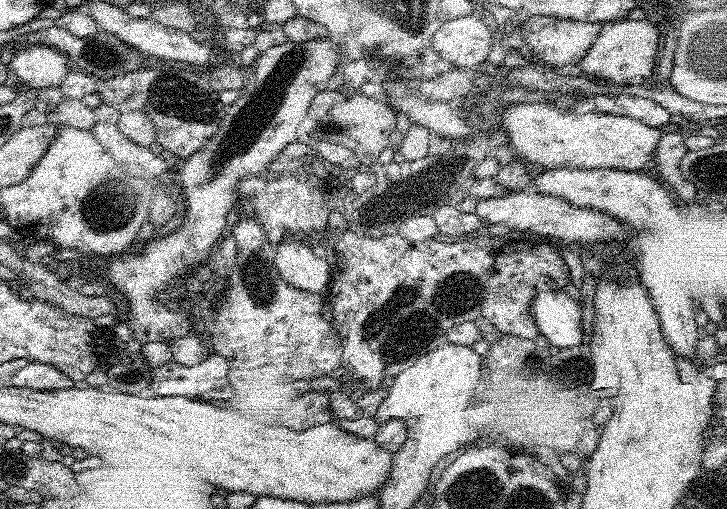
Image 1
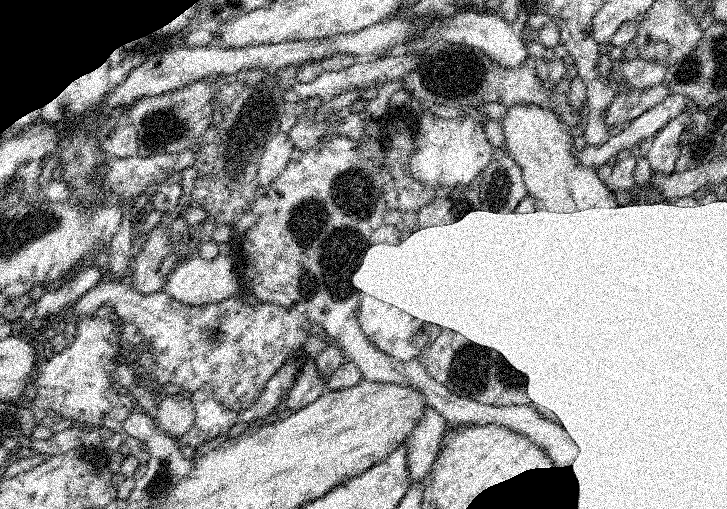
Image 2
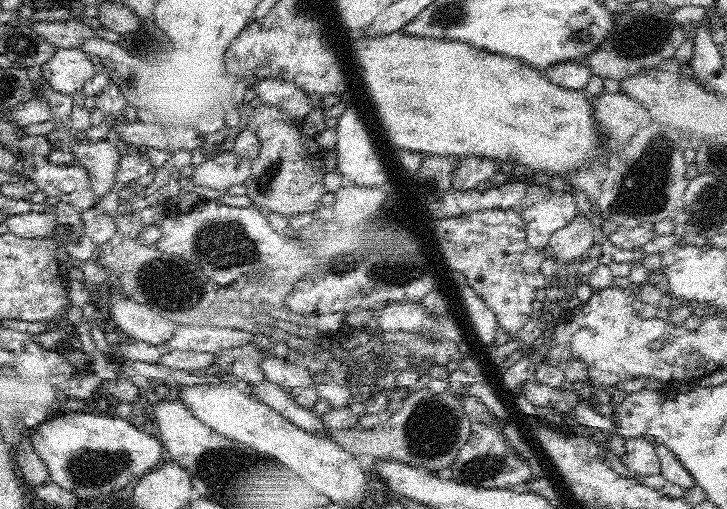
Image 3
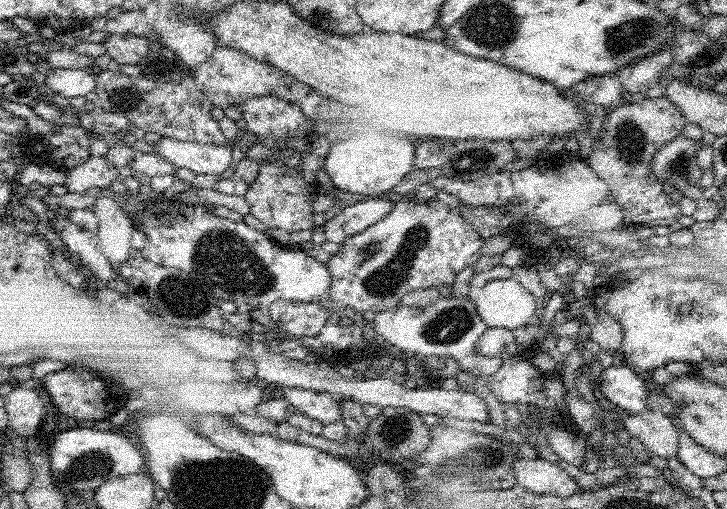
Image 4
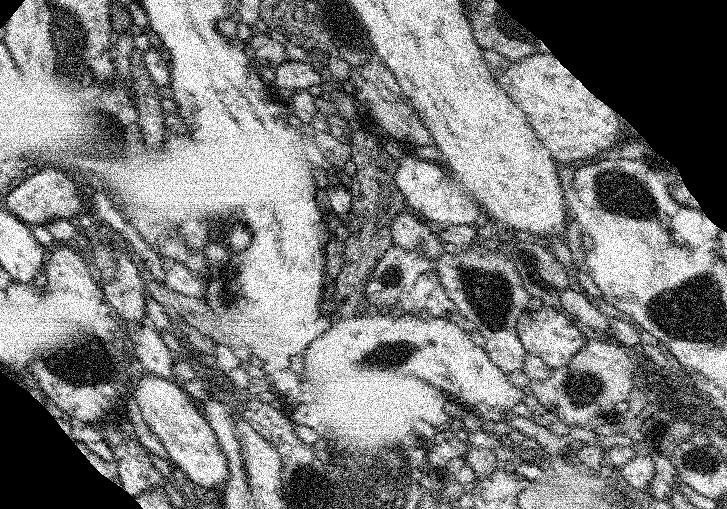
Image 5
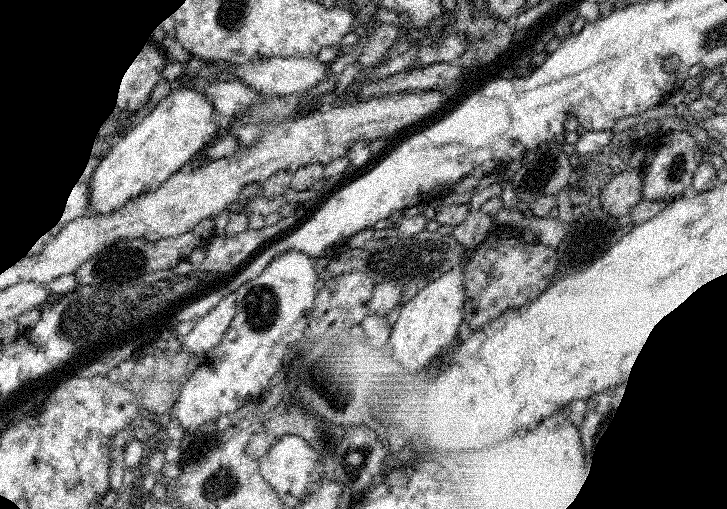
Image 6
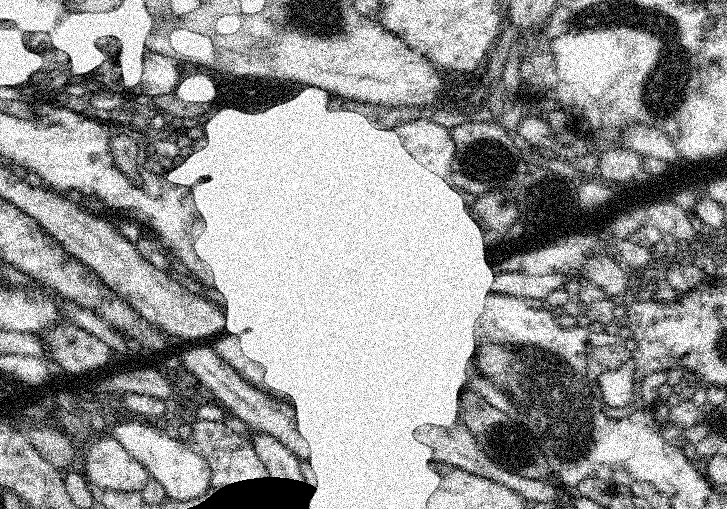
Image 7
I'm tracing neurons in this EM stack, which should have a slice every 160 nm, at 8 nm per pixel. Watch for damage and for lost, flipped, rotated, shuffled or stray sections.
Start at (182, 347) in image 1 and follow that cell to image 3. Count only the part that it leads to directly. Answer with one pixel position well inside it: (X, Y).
(573, 242)

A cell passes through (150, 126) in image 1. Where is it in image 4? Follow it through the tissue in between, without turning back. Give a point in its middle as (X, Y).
(658, 433)

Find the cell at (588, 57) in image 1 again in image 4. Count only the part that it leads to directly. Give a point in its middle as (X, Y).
(128, 497)

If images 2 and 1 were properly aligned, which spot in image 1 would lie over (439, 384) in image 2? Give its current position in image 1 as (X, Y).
(439, 486)

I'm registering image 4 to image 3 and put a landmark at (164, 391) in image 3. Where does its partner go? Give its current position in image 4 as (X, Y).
(139, 400)

